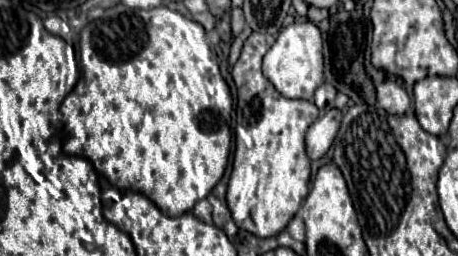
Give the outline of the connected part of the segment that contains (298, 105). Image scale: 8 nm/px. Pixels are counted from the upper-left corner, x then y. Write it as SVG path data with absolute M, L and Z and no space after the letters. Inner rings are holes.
M253 31L231 71L237 85L237 125L227 205L237 227L257 237L273 237L283 231L307 197L311 167L305 153L305 133L319 117L315 103L283 97L261 73L263 55L273 43L273 35Z

